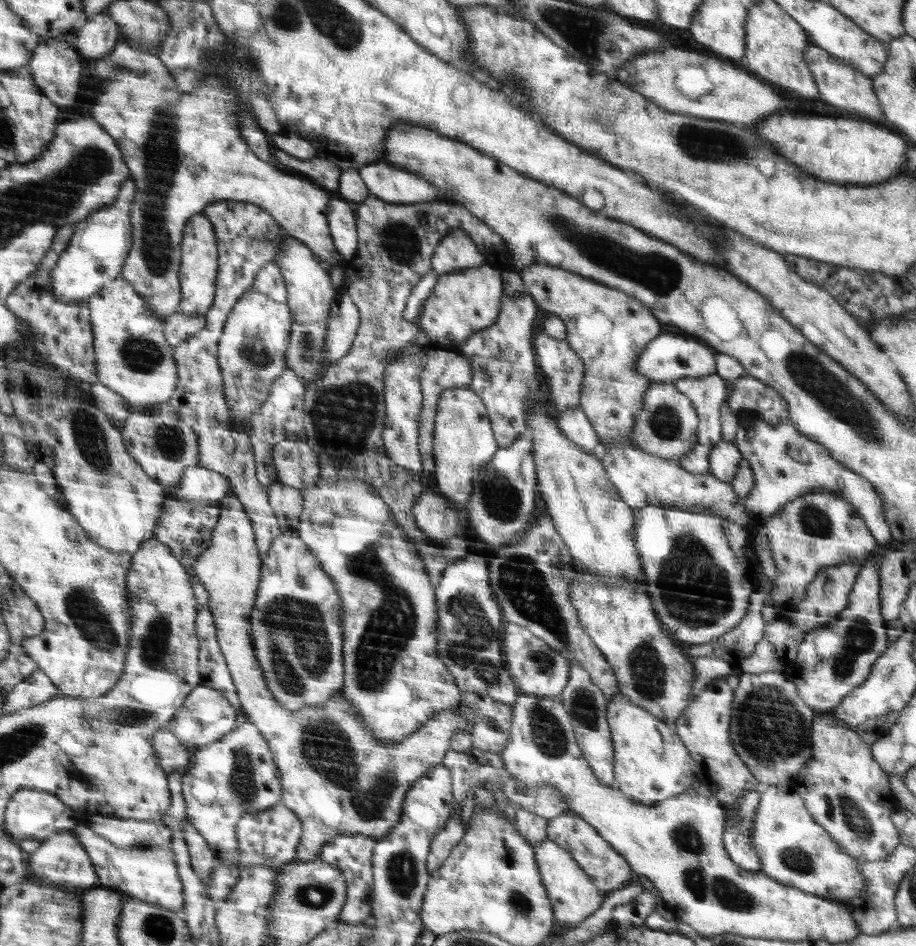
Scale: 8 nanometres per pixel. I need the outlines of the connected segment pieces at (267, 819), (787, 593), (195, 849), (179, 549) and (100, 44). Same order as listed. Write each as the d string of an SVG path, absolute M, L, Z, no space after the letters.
M281 802L261 812L246 812L237 825L241 867L278 867L294 861L304 826L297 813Z
M829 490L813 491L795 498L767 519L762 527L767 534L775 564L771 596L777 623L783 622L786 617L794 613L819 572L830 566L846 563L863 566L868 561L868 554L878 545L872 531L866 526L865 520L854 511L854 507L845 498Z
M186 815L185 820L183 820L183 822L181 823L183 824L183 833L185 836L185 841L188 845L188 855L190 856L190 864L192 865L194 872L198 875L198 878L200 878L202 882L207 882L207 880L209 880L210 878L210 875L212 874L216 863L215 855L212 854L210 848L208 848L207 842L206 840L204 840L204 837L195 829L195 826L187 820Z
M171 498L166 501L165 513L161 515L161 523L158 525L157 533L154 534L154 539L169 546L182 566L190 570L200 554L210 545L211 534L219 516L220 509L217 504L196 507L178 498Z
M107 12L91 18L79 30L78 51L92 59L110 57L124 34L114 17Z

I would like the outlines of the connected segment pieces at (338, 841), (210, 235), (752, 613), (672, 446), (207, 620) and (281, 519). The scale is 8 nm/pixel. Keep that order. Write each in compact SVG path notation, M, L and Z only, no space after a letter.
M341 834L322 845L318 859L336 865L346 881L346 900L337 921L342 924L358 924L369 917L373 895L372 858L376 840L369 835Z
M201 212L186 226L186 242L181 244L181 264L182 264L182 313L190 317L204 317L213 307L217 290L218 275L218 246L217 232L213 223L209 221Z
M759 582L758 594L749 598L749 609L746 616L722 637L715 638L704 644L687 645L687 653L697 662L703 662L708 656L729 659L735 665L749 657L756 643L764 638L768 624L762 617L762 608L766 602L766 589Z
M652 383L645 390L643 407L634 421L632 442L650 454L669 461L687 455L696 444L699 420L693 402L682 394L673 383Z
M198 605L195 631L199 640L198 668L202 675L200 685L217 690L232 708L240 710L235 684L222 654L215 622L208 605Z
M276 482L267 488L267 495L281 532L298 535L299 518L303 504L300 490Z

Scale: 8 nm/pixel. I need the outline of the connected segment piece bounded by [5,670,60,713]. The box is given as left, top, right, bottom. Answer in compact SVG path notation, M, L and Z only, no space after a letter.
M38 670L12 692L8 692L5 712L16 713L19 710L26 710L58 696L60 694L56 683L43 670Z

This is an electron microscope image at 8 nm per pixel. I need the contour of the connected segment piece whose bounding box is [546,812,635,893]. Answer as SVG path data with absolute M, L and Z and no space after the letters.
M575 812L562 813L548 819L546 832L547 839L569 851L599 889L606 890L607 893L613 892L635 879L632 868L626 863L626 860L614 851L613 846L606 842L597 833L597 830L590 826L590 823L586 822L584 818L580 818Z

